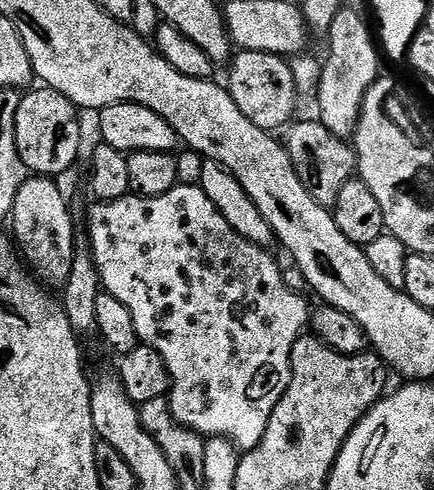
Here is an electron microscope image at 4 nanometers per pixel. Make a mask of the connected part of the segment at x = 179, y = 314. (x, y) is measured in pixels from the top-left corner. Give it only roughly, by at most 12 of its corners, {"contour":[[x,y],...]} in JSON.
{"contour":[[199,184],[93,204],[174,417],[253,449],[310,325]]}

